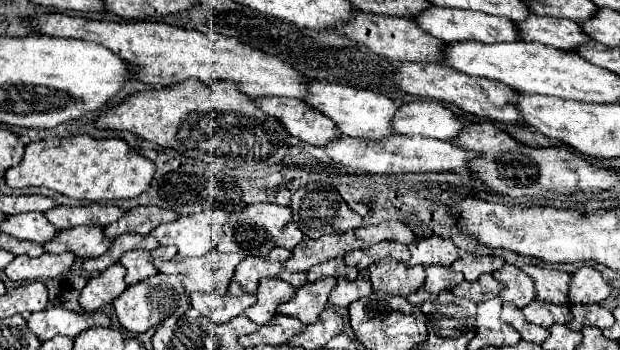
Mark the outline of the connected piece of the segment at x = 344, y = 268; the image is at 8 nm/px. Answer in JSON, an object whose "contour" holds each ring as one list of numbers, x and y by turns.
{"contour":[[331,259,327,263,321,263,321,265,315,265,307,271,307,281,317,281,317,279,323,279,323,277,333,277,333,279,339,279,339,277,347,277,351,281,355,281,355,277,359,275,357,269,349,267,343,263,343,259]]}

